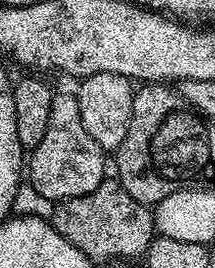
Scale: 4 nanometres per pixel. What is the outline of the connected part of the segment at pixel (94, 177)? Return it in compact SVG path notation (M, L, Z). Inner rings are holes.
M53 94L50 125L46 125L42 145L31 151L26 163L26 179L30 186L38 189L42 197L53 201L94 193L94 189L98 189L98 185L106 179L104 159L105 151L94 137L90 137L90 133L86 133L86 125L82 125L82 113L78 113L75 94Z

